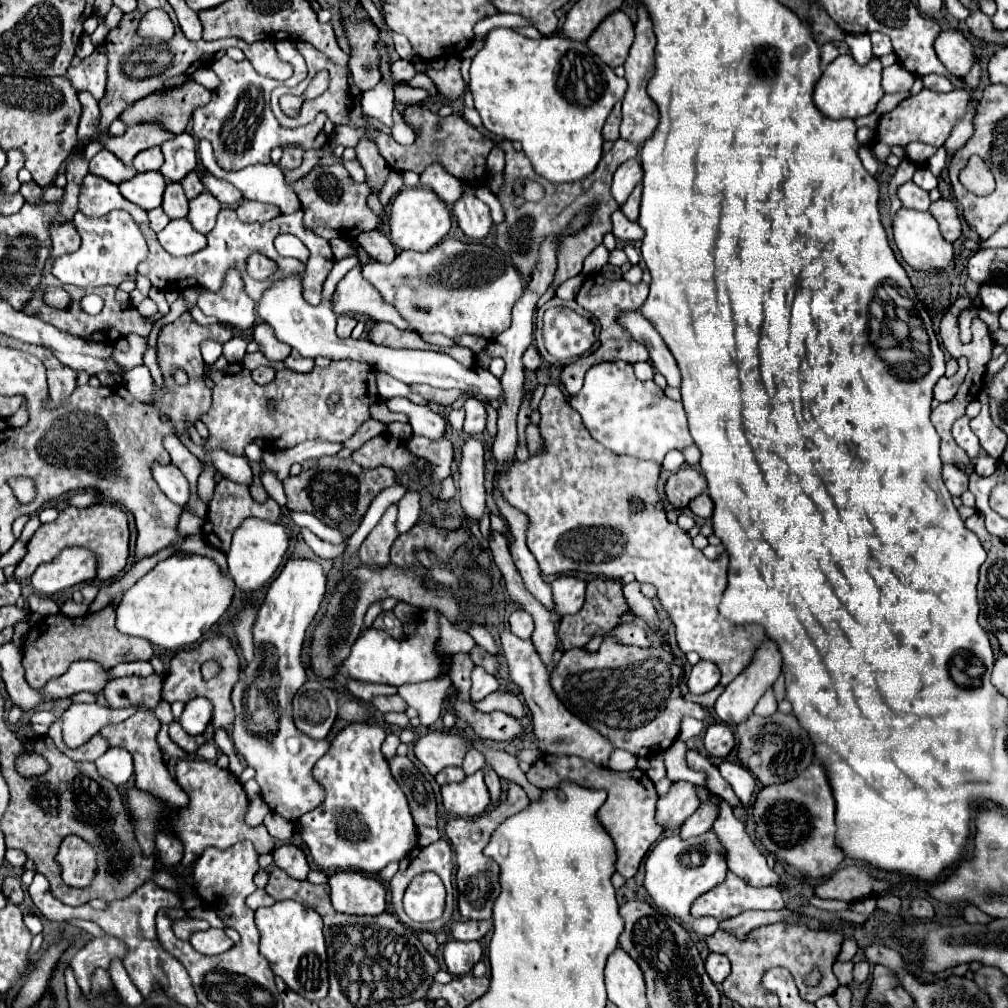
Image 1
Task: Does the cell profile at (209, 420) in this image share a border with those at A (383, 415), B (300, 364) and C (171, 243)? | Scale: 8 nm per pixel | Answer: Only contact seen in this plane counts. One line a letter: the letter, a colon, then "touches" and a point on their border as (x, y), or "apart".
A: touches (373, 405)
B: touches (298, 371)
C: apart

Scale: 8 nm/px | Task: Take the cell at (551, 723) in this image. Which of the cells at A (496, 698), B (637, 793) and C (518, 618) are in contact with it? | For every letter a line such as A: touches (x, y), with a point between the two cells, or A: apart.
A: touches (523, 703)
B: touches (576, 756)
C: touches (517, 636)

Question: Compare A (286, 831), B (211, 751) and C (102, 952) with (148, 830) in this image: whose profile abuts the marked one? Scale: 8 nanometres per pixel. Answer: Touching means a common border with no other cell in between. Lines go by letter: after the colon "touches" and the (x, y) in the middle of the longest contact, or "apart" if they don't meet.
A: touches (269, 833)
B: touches (205, 760)
C: apart

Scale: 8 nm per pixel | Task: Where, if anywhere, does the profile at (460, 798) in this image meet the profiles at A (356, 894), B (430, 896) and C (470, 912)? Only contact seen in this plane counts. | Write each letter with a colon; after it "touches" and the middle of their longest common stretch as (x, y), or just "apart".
A: apart
B: apart
C: touches (472, 817)

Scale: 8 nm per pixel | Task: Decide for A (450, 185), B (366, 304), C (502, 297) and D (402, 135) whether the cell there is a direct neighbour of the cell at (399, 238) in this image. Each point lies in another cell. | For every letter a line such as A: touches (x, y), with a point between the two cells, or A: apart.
A: touches (436, 195)
B: apart
C: touches (421, 251)
D: apart

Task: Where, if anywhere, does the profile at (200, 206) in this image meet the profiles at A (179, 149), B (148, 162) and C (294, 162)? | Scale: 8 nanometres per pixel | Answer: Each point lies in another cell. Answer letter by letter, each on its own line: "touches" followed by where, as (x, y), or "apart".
A: apart
B: apart
C: apart

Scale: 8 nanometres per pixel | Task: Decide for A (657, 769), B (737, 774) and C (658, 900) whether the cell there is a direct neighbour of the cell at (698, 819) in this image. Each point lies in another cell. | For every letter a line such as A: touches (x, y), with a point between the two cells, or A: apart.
A: apart
B: apart
C: touches (692, 836)

